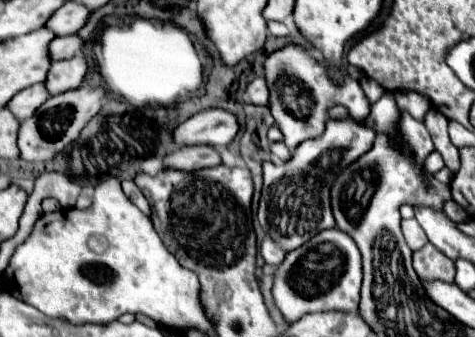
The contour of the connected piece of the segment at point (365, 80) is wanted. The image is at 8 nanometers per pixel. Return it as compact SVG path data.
M362 75L360 79L360 87L364 89L364 93L366 93L366 97L368 97L368 101L370 101L370 105L372 103L376 103L380 97L382 97L382 93L384 93L384 89L374 81L374 79L370 79L370 77L366 77L366 75Z

